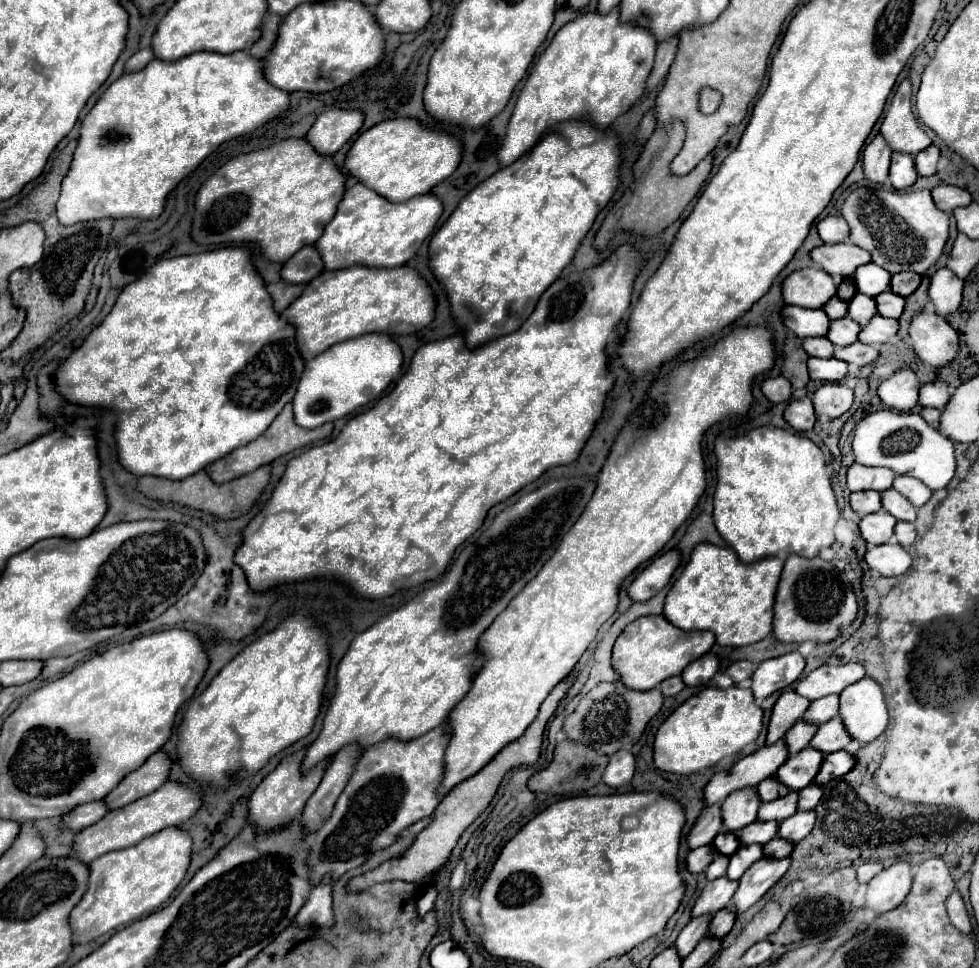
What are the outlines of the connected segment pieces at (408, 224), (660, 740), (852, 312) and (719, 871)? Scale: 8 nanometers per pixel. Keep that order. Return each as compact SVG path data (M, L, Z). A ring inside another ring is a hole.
M356 183L344 193L334 219L316 241L316 249L322 253L326 271L338 271L352 265L384 269L400 267L432 235L440 213L442 203L432 193L412 197L406 203L390 203L366 185Z
M706 687L694 697L690 697L686 703L682 703L660 727L654 739L654 765L662 771L668 773L678 773L678 775L690 775L694 771L706 769L716 765L720 759L728 755L736 755L742 751L748 743L756 741L758 733L762 731L762 709L754 703L752 691L750 689L740 689L740 687L728 687L728 689L718 689L718 687Z
M856 295L852 297L852 301L848 301L848 315L858 323L858 325L866 325L866 321L870 321L876 315L876 301L868 295Z
M716 855L714 861L710 863L710 867L706 869L706 879L712 881L712 879L718 879L718 877L724 877L726 875L726 867L728 867L728 857Z

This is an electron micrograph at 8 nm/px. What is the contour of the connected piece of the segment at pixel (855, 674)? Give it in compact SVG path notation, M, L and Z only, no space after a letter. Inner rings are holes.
M860 663L846 665L822 665L814 669L808 677L800 679L796 685L796 693L814 701L826 695L840 695L848 685L860 681L864 677L864 667Z

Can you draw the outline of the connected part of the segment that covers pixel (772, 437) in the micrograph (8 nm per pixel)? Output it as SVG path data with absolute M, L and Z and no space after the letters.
M762 425L740 437L718 437L714 441L714 455L718 459L714 523L726 545L736 551L740 561L752 563L770 555L792 553L800 557L816 557L822 547L830 547L834 543L834 525L840 517L840 509L834 503L824 453L808 437L792 429Z

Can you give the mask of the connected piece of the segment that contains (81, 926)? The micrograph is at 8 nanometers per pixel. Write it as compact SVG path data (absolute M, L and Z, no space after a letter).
M168 827L142 839L134 847L112 851L92 861L84 899L80 899L70 913L74 945L98 939L106 931L130 925L140 917L158 911L182 883L190 863L190 847L192 839L188 833Z

